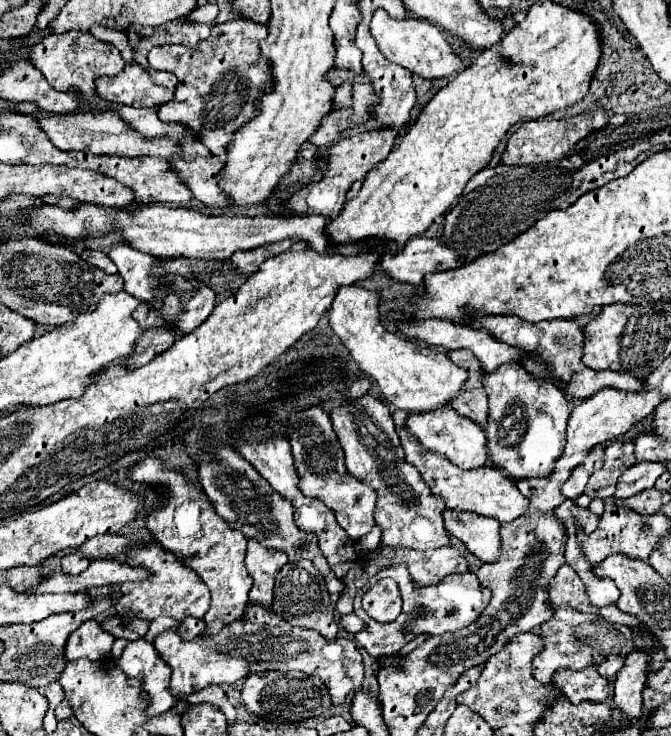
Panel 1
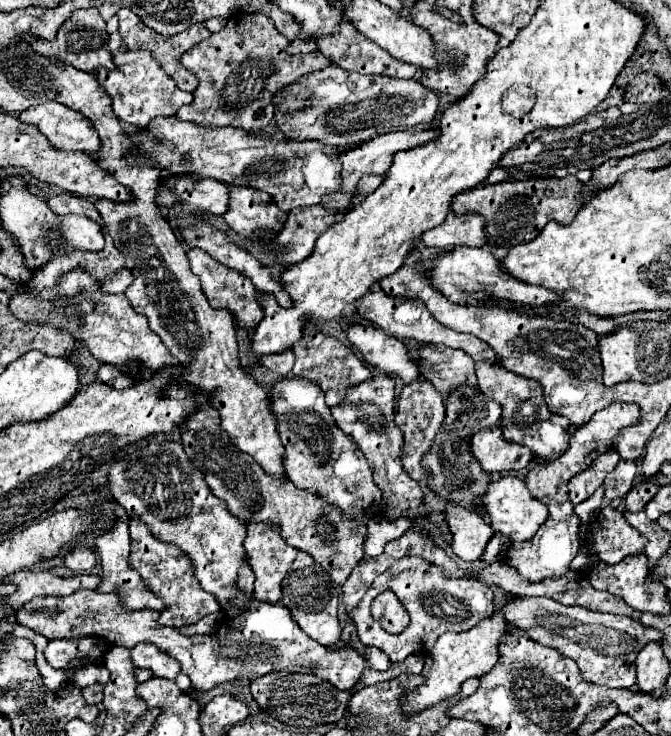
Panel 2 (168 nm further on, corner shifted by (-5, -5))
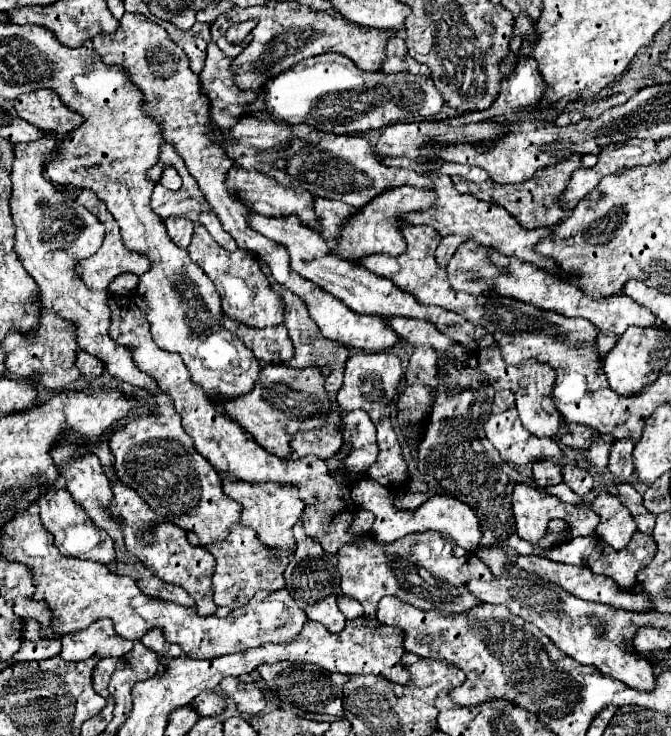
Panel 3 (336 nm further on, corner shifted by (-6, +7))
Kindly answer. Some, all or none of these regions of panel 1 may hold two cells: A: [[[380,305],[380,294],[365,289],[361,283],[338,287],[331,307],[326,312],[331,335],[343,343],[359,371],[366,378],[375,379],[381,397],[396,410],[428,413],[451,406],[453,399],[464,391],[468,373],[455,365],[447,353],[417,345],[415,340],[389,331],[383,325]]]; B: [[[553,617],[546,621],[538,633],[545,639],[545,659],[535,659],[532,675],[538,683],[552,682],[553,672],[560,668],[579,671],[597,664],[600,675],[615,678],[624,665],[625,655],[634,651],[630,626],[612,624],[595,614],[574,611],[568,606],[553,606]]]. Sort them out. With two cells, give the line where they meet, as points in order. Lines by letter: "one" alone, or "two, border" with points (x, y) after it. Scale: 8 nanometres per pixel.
A: one
B: one

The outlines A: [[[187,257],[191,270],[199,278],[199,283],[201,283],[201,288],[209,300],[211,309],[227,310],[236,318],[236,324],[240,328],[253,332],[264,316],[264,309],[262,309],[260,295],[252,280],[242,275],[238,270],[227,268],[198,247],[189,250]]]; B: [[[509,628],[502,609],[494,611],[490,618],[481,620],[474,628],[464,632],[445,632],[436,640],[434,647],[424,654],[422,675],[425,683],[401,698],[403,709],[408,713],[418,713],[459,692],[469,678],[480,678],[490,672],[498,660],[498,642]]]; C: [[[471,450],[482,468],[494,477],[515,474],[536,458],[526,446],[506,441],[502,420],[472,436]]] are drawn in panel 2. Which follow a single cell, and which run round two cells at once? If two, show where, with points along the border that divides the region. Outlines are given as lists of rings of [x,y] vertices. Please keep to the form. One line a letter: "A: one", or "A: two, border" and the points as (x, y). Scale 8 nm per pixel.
A: one
B: one
C: one

